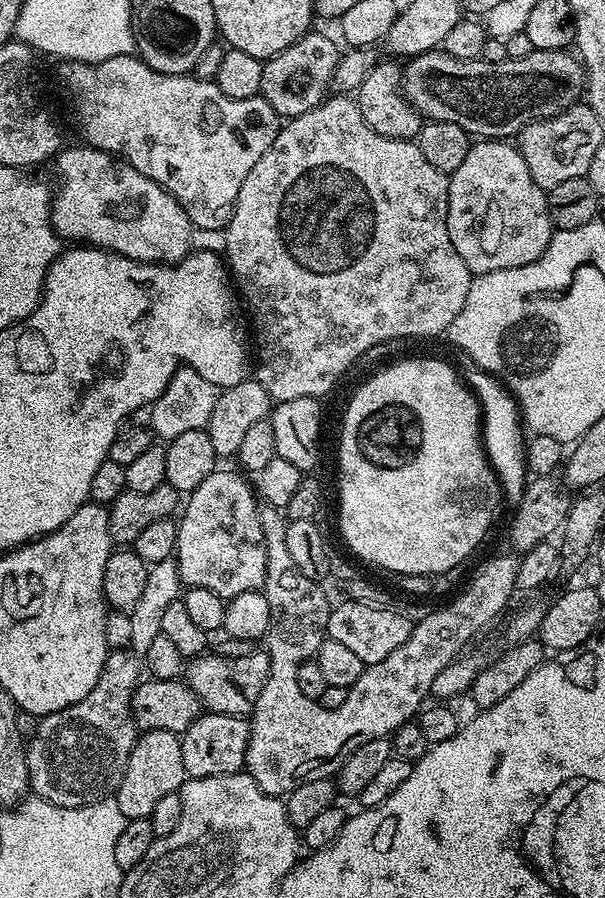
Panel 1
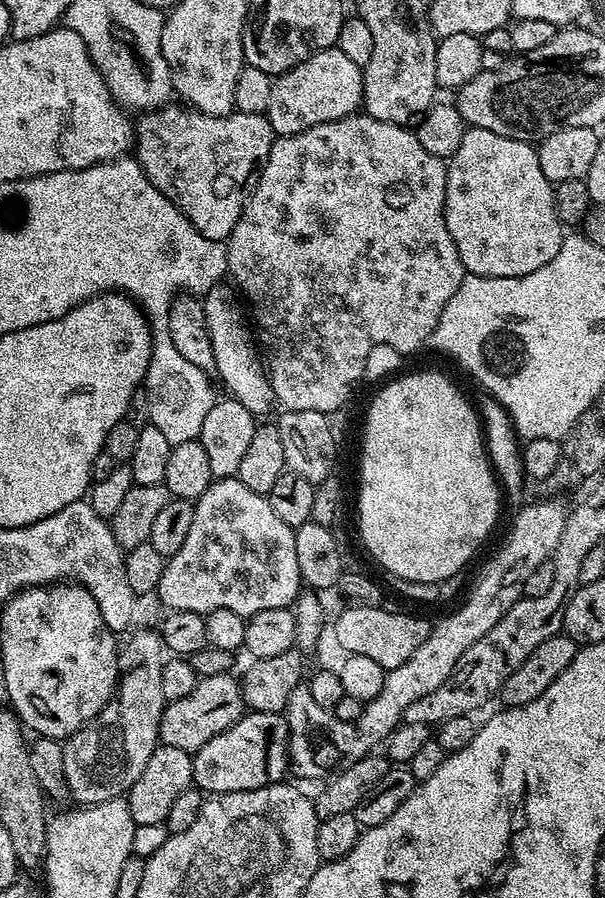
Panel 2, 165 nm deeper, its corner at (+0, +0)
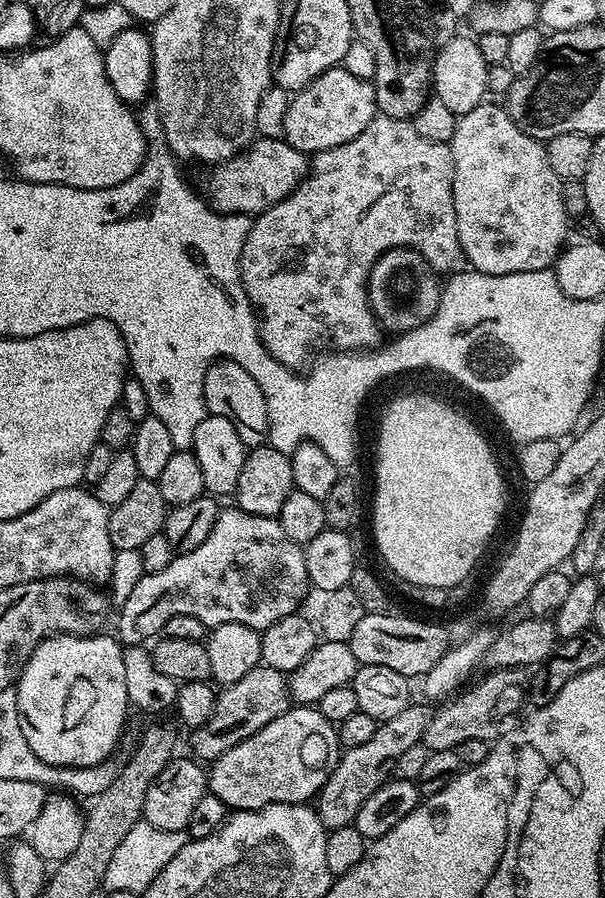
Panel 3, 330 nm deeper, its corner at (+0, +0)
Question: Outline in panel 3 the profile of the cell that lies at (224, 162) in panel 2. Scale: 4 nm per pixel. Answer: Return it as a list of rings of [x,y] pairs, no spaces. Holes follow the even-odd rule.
[[[284,139],[253,140],[248,149],[211,169],[212,177],[208,180],[208,196],[215,211],[237,212],[253,218],[265,212],[270,206],[282,202],[302,183],[310,171],[310,160],[305,153],[294,150]]]

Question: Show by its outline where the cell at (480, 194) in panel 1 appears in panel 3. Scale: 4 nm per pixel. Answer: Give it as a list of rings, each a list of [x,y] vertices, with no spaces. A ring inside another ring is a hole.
[[[485,102],[474,106],[470,114],[459,117],[454,130],[454,138],[451,140],[452,153],[454,154],[454,218],[458,222],[458,242],[460,249],[464,251],[465,261],[475,271],[482,274],[518,274],[519,272],[529,272],[530,270],[542,270],[543,268],[551,269],[557,261],[562,249],[565,247],[568,239],[568,224],[570,218],[566,214],[566,206],[562,206],[562,181],[558,174],[554,174],[554,169],[550,167],[550,158],[546,158],[546,147],[541,141],[535,140],[530,134],[526,134],[516,125],[514,118],[510,118],[507,107],[491,102]]]

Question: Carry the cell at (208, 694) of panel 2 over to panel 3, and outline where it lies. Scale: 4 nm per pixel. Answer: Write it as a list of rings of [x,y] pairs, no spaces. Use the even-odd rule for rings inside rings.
[[[261,663],[260,667],[250,670],[250,674],[238,678],[238,682],[219,689],[214,702],[214,714],[202,726],[191,733],[191,755],[200,762],[211,762],[218,759],[230,746],[238,746],[238,742],[246,742],[250,734],[258,734],[266,722],[274,722],[290,707],[288,681],[285,673],[274,670]]]

